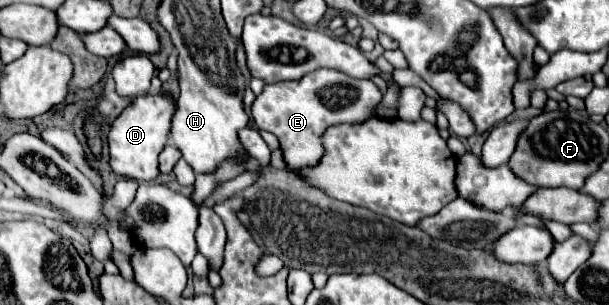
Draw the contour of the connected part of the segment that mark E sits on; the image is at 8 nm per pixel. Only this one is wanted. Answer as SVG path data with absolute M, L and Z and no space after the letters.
M323 68L303 76L297 82L277 82L267 84L265 90L255 98L251 114L259 130L273 132L283 148L285 162L291 168L311 166L321 154L321 134L331 124L343 122L363 122L369 120L369 112L375 104L381 102L381 90L371 80L357 80L343 76L341 72Z

